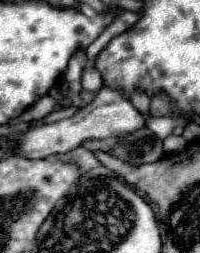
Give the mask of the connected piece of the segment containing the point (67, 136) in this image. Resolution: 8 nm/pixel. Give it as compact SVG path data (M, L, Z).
M102 87L96 93L96 99L90 105L82 107L74 117L58 121L58 123L32 127L20 139L18 155L26 155L28 159L44 159L44 157L52 157L52 155L60 155L70 149L76 149L88 139L112 139L118 135L134 133L136 129L142 129L144 125L146 125L146 117L130 103L130 99L126 99L118 89Z

